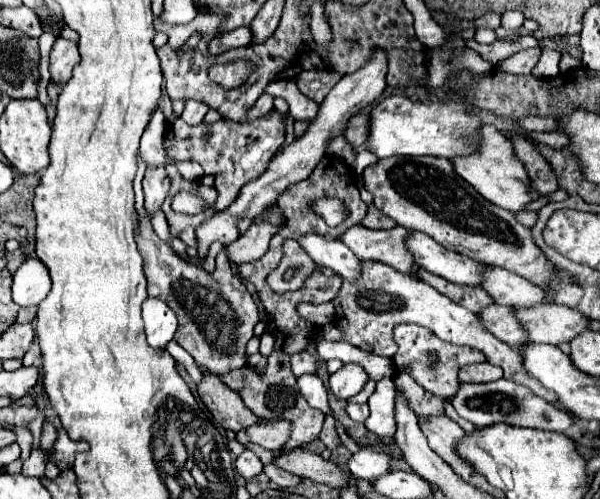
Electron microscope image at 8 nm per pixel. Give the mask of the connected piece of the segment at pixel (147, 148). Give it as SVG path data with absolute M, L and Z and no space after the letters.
M161 108L153 110L153 116L141 136L141 156L147 166L165 166L167 164L167 154L163 148L163 126L165 126L165 116Z

